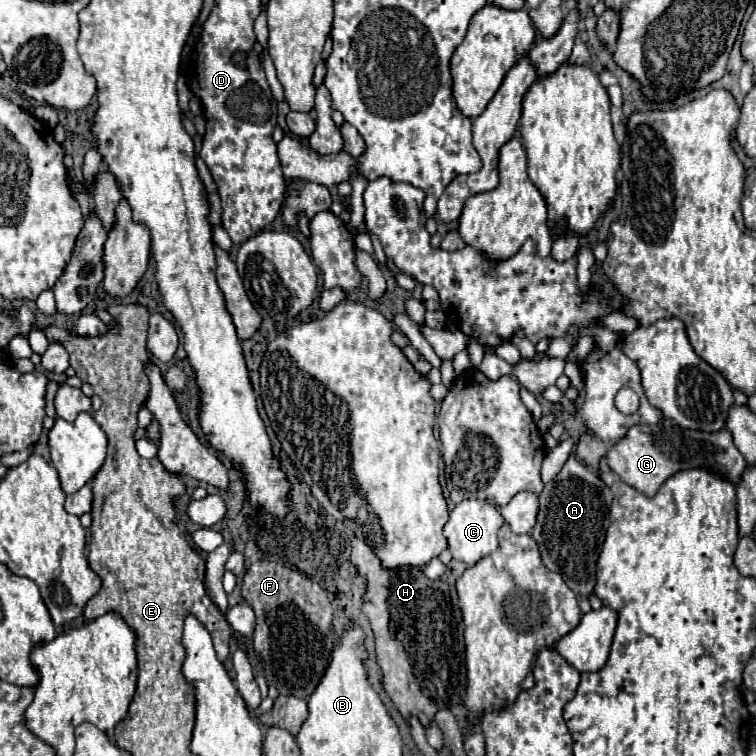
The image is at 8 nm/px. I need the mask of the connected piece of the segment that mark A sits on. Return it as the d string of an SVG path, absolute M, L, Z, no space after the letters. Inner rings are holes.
M574 454L568 456L554 482L548 482L540 492L540 512L532 536L540 546L544 564L568 578L564 580L568 588L574 594L580 594L576 598L584 614L592 610L588 604L588 596L594 592L596 586L596 562L606 538L604 526L610 502L612 490Z

